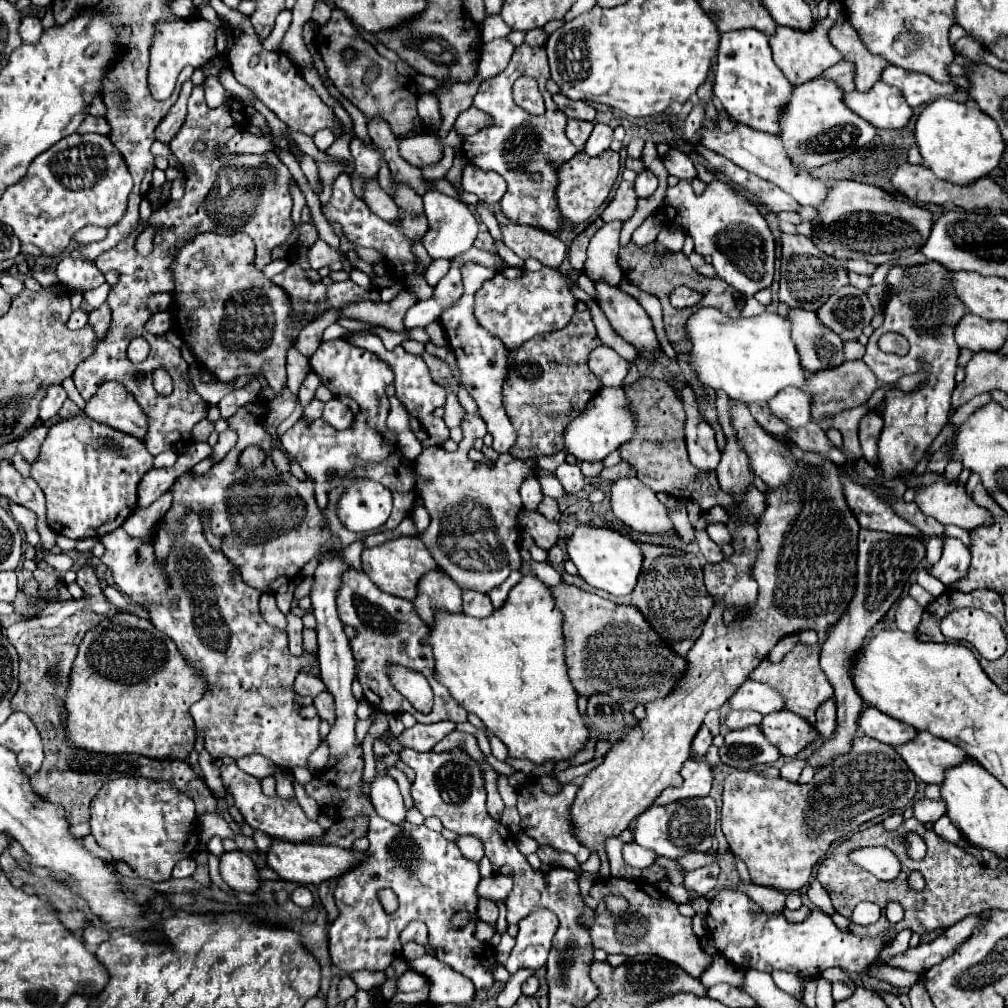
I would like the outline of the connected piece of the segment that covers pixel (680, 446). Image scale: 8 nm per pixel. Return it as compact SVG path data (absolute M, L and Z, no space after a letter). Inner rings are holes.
M643 376L637 382L623 386L623 390L629 402L629 412L635 414L637 424L633 440L625 442L619 448L619 454L623 462L635 468L637 478L653 492L665 492L681 500L697 500L703 510L709 510L713 506L723 506L725 510L731 510L731 496L727 496L719 488L717 476L699 474L689 462L683 436L683 402L675 394L675 390L671 390L671 386L667 386L663 380Z

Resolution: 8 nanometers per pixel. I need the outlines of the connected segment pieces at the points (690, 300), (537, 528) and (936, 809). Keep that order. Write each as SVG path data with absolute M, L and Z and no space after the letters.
M679 286L673 290L673 294L669 294L669 302L673 306L679 306L679 308L695 306L701 302L701 298L703 298L701 292L695 292L693 288L687 288L687 286Z
M527 508L519 510L519 526L535 540L535 544L543 550L549 550L551 546L555 546L557 538L559 538L559 524L557 522L549 522L545 516L541 516L539 512L531 512Z
M917 800L913 804L913 818L917 818L923 824L939 820L945 812L947 810L945 810L941 800Z

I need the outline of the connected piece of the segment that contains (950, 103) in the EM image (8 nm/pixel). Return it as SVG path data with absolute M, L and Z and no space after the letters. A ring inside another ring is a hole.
M939 98L923 106L915 122L915 140L923 164L937 178L955 184L967 184L975 182L975 178L989 176L999 166L1005 150L1005 140L991 116L981 112L977 106L967 106L949 98Z

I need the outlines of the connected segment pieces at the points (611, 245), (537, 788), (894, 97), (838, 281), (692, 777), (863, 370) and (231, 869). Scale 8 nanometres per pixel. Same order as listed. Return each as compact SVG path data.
M621 220L607 222L591 238L591 244L587 250L587 262L585 262L585 270L591 280L603 278L605 282L619 284L619 278L623 274L617 266L621 226L623 226Z
M529 778L525 780L525 784L521 784L521 788L517 790L519 794L519 800L517 800L517 810L519 810L519 816L521 816L521 826L523 826L523 832L531 838L535 838L539 844L549 844L557 850L563 850L563 852L569 852L575 858L577 862L585 862L591 854L579 838L575 836L575 830L573 830L573 822L571 822L571 802L575 800L575 794L577 794L579 786L577 784L559 784L559 792L557 794L549 794L543 790L541 782L537 778Z
M877 82L869 92L845 92L843 102L875 128L903 128L913 114L901 90L885 82Z
M781 234L781 280L779 300L791 308L817 310L835 290L847 284L847 270L841 260L823 254L809 238L799 234Z
M689 758L683 766L681 766L681 778L683 778L683 786L681 788L667 788L663 790L653 806L667 806L671 802L679 802L685 798L699 798L699 796L707 796L711 790L711 780L713 780L713 770L705 760L693 760Z
M855 360L855 362L843 362L837 368L827 368L827 370L807 374L807 382L801 386L801 390L811 396L813 418L821 420L821 418L833 416L841 410L847 410L847 408L853 408L853 406L859 406L859 404L867 402L867 398L873 394L873 390L877 386L879 386L877 378L867 368L867 364L863 360Z
M225 850L219 856L219 874L231 890L255 892L259 888L257 868L243 850Z

